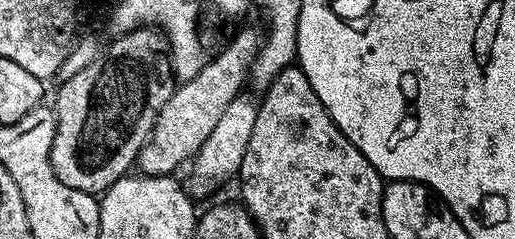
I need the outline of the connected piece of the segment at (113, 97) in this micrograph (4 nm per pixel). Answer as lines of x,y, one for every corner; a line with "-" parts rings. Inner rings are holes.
153,26
137,28
131,32
123,32
110,45
105,45
104,51
94,60
88,62
88,66
84,66
84,70
80,70
76,74
72,74
72,78
61,81
57,86
58,97
52,101
54,109
54,117
56,118
56,138
52,138
52,154
50,161
52,162
52,170
56,174
56,178
60,178
60,182
64,182
64,186
72,186
72,190
84,190
91,194
101,194
106,189
111,188
117,180
121,180
135,167
140,150
144,146
144,142
152,134
152,130
156,126
156,120
160,114
160,110
164,110
164,102
168,102
168,98
172,98
176,87
176,77
174,75
174,67
170,64
170,43
167,42
165,36
159,29

